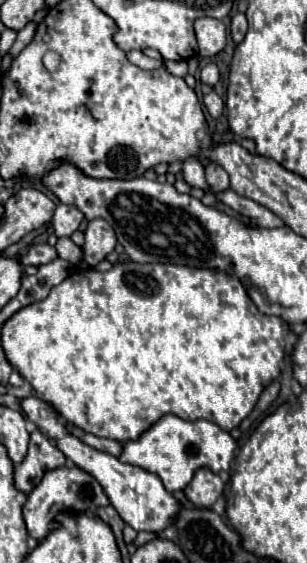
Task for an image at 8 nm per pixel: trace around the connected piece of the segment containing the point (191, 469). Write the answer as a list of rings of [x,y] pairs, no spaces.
[[[169,413],[163,415],[157,423],[153,423],[145,433],[141,433],[139,439],[125,441],[119,459],[123,463],[131,463],[159,475],[165,489],[173,493],[183,491],[199,467],[209,467],[213,473],[229,471],[235,447],[235,439],[215,423],[205,419],[185,421]]]

